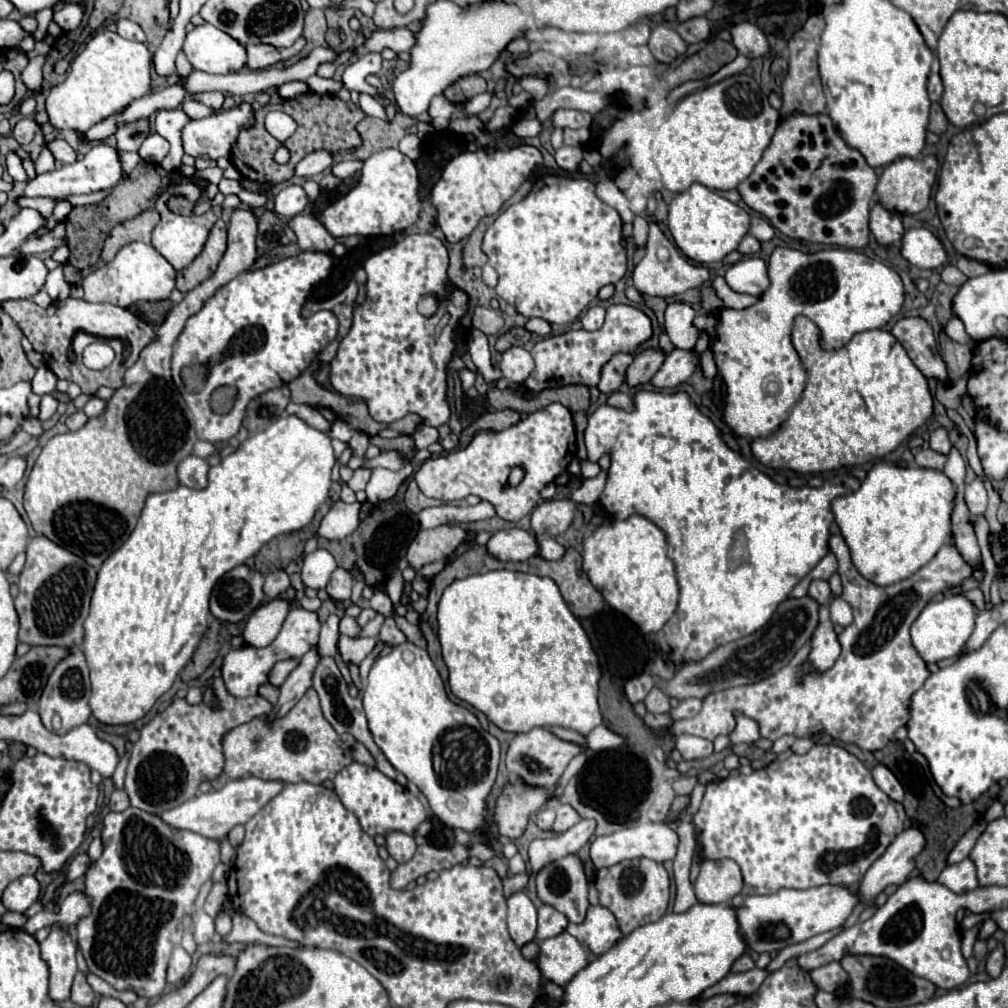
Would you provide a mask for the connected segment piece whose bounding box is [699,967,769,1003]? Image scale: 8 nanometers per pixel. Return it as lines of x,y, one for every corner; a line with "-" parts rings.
753,967
751,971
745,971
745,973
729,973
727,977
723,977
719,983
711,985
709,989
705,989
699,997
699,1001
707,1001
715,995
721,995
721,993
737,993
737,995
743,995
743,997
749,997
751,993
755,993
761,985
761,981
765,981
765,977
769,975
767,969
759,969
759,967

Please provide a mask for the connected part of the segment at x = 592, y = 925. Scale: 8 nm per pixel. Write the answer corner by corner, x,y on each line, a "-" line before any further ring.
601,905
589,907
585,923
569,923
567,931
585,943
595,955
607,953
623,937
613,913

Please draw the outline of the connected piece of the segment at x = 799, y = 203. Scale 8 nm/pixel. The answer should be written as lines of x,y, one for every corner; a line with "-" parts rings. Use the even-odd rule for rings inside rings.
797,113
781,119
763,159
737,191
747,207
767,217
787,237
863,249
869,243
869,211
875,203
875,185
875,171
859,151
843,141
825,113

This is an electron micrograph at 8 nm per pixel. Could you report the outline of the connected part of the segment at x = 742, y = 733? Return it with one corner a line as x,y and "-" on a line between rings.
737,715
737,727
735,731
729,735
731,743
753,743
755,739
759,739
759,727
753,719

